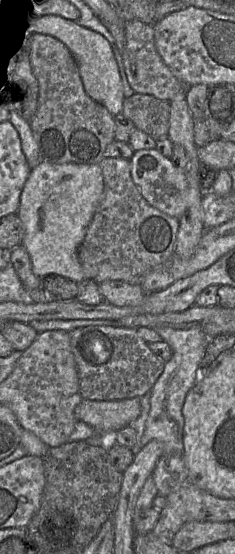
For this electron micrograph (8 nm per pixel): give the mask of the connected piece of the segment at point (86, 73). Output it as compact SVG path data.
M35 18L33 21L31 21L31 23L36 36L53 37L60 40L62 43L66 45L66 47L70 50L78 64L84 89L93 100L103 105L113 116L122 113L125 96L123 93L123 84L121 76L111 46L109 42L101 34L93 30L87 29L85 27L82 27L73 20L62 18Z

